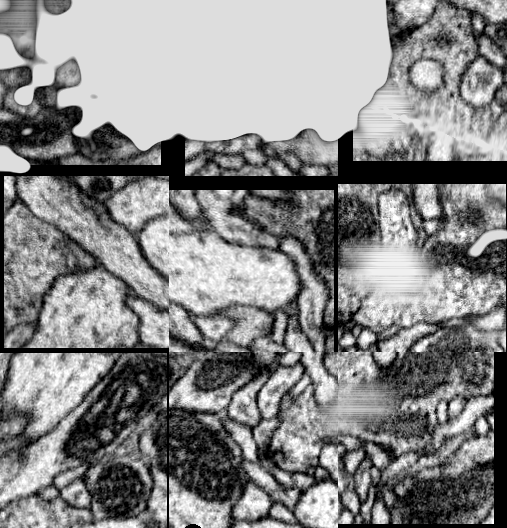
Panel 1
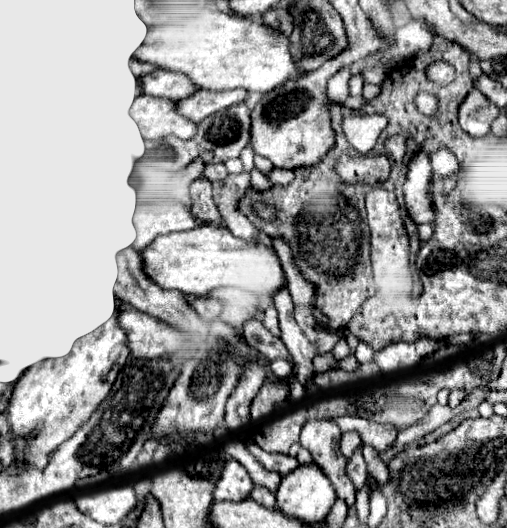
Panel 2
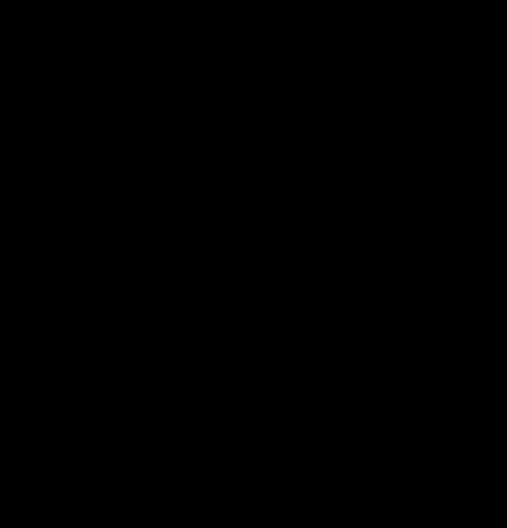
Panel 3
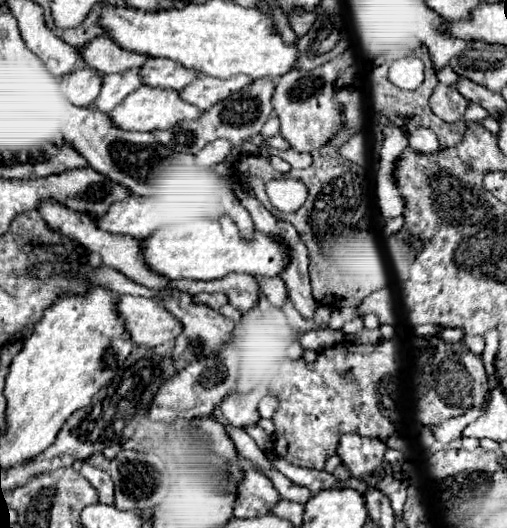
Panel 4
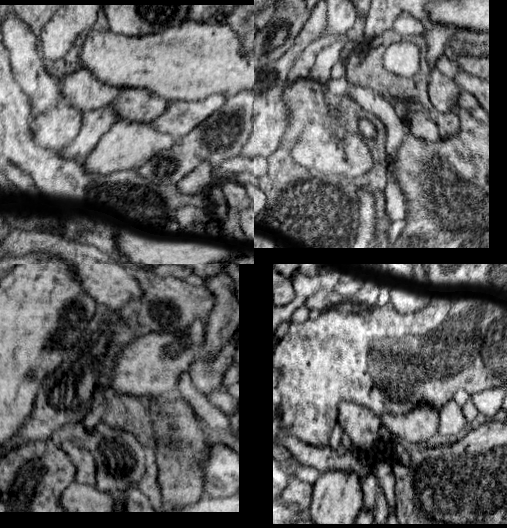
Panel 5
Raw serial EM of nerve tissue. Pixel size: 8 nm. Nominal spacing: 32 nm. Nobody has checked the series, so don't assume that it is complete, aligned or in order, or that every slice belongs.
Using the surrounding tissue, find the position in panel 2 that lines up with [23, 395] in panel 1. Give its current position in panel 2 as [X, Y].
[34, 412]

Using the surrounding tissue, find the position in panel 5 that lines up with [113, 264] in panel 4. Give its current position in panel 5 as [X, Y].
[94, 244]

